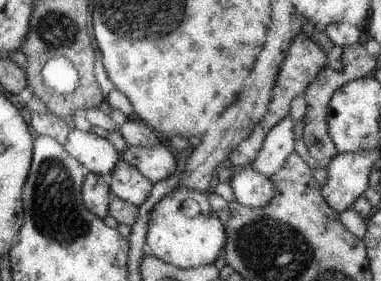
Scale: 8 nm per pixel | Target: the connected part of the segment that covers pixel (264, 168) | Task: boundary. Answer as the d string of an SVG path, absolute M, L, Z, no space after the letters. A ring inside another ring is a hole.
M285 117L271 128L251 167L266 177L276 173L294 151L296 140L293 137L293 127L295 125L291 117Z

